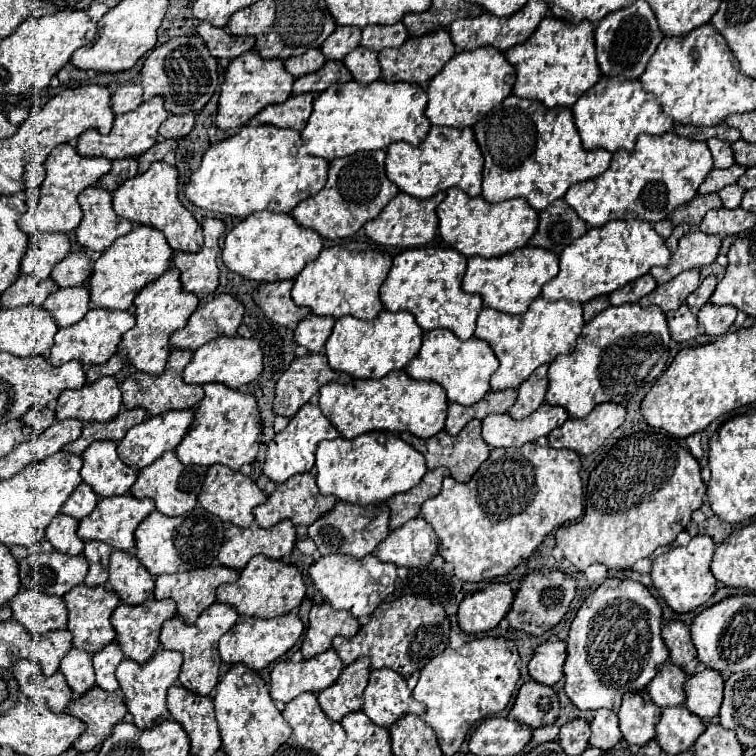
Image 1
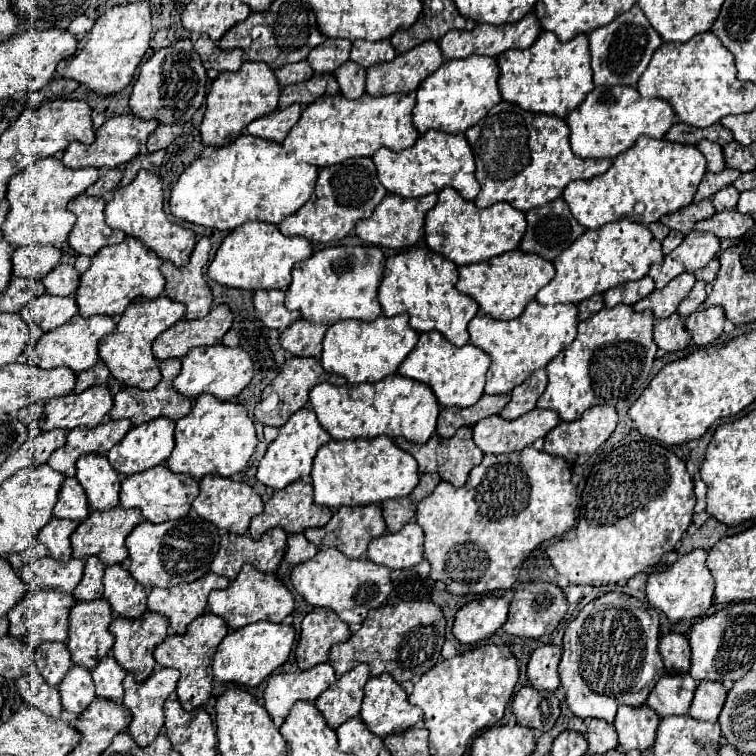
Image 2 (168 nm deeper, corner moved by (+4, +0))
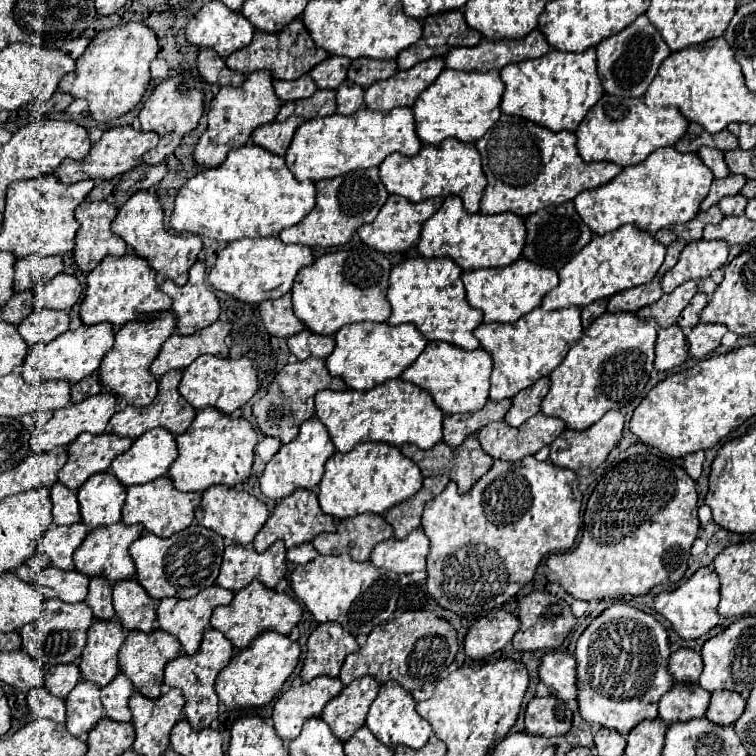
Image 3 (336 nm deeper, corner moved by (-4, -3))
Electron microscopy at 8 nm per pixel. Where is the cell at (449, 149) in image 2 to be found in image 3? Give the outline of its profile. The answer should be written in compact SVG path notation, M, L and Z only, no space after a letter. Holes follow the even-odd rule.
M447 138L441 144L423 144L419 154L413 158L391 154L381 162L379 176L389 194L405 196L411 202L423 202L435 196L445 198L449 194L457 194L461 196L467 212L479 212L479 202L487 186L477 148L471 142L461 142L457 138Z

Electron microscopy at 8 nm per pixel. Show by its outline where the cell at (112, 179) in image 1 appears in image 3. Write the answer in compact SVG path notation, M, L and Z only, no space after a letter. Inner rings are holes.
M97 180L95 188L89 192L87 200L89 202L93 202L93 200L105 200L109 194L113 194L113 188L115 188L113 180Z

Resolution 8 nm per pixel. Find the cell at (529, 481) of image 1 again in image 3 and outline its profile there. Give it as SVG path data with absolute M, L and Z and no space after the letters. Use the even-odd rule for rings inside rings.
M525 456L515 464L495 460L491 470L463 496L459 496L457 484L449 482L441 494L425 504L421 526L431 540L426 564L429 594L451 612L479 614L509 602L535 576L543 554L565 552L573 546L581 528L581 492L575 474L549 460L539 462L535 456Z

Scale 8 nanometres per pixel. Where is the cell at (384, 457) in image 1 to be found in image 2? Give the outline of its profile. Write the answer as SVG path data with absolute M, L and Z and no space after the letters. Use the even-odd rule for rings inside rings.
M385 435L377 439L329 441L319 449L310 476L313 501L331 509L339 509L343 505L371 505L387 499L407 497L419 481L417 461L413 455L401 451Z

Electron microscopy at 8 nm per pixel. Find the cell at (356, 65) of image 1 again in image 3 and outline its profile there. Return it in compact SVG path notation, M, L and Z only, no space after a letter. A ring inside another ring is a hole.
M345 80L337 90L337 114L353 114L365 106L365 90L351 80Z

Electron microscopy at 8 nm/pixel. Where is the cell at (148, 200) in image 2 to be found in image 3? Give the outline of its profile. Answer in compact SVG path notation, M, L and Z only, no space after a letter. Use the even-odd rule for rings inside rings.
M149 190L135 192L121 208L117 218L111 224L111 230L121 236L127 246L135 250L141 258L145 258L151 268L155 268L159 274L165 278L171 278L175 284L183 286L189 276L189 268L195 264L199 250L203 248L203 242L199 236L189 236L189 234L171 234L163 226L163 208L157 198L157 194Z

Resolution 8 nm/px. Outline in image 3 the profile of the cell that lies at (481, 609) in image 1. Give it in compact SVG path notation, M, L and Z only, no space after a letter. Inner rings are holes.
M507 610L479 618L465 636L465 654L473 660L483 660L493 652L499 652L517 630L519 618Z

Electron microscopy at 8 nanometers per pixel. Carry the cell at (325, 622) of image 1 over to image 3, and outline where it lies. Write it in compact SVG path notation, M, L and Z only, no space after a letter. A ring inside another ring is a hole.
M325 622L319 624L307 642L307 658L301 668L303 682L309 682L317 676L339 676L341 664L347 654L357 652L359 644L355 636L345 632L339 624Z

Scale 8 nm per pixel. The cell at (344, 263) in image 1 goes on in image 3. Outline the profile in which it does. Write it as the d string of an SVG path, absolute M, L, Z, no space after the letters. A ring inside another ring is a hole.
M337 250L319 256L311 266L299 270L293 284L293 312L303 324L317 332L333 336L351 322L387 322L391 306L385 298L391 262L375 250Z

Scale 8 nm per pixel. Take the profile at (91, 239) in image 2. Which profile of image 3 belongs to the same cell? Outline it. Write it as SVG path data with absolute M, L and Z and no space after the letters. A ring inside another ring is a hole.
M83 202L75 208L75 218L81 224L75 238L73 256L83 272L91 272L105 256L127 254L123 238L111 232L111 222L117 208L109 202Z

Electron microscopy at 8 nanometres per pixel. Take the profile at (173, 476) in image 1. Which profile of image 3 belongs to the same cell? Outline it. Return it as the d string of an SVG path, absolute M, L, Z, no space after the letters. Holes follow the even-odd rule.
M161 476L147 484L127 488L127 500L123 506L123 522L125 524L143 524L149 532L167 538L173 532L179 532L195 520L195 508L201 502L201 494L197 492L181 492L173 486L169 476Z

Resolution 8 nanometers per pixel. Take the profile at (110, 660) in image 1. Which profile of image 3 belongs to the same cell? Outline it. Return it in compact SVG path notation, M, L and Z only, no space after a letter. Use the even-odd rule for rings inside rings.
M119 672L105 688L101 688L101 702L107 710L107 716L117 722L131 722L131 710L127 706L131 694L131 680L123 672Z

